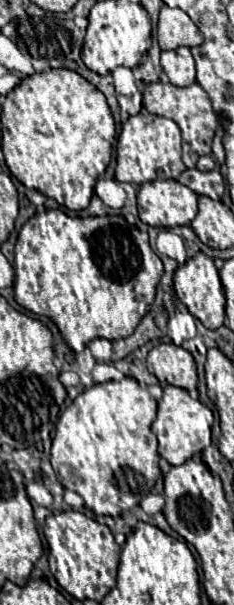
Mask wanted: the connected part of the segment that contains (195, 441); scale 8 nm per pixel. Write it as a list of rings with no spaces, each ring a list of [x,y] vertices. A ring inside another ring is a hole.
[[[166,385],[164,395],[158,399],[158,417],[152,423],[152,433],[158,437],[158,453],[170,463],[180,465],[206,449],[210,445],[210,427],[212,427],[212,411],[200,403],[198,399],[192,399],[186,389]]]

